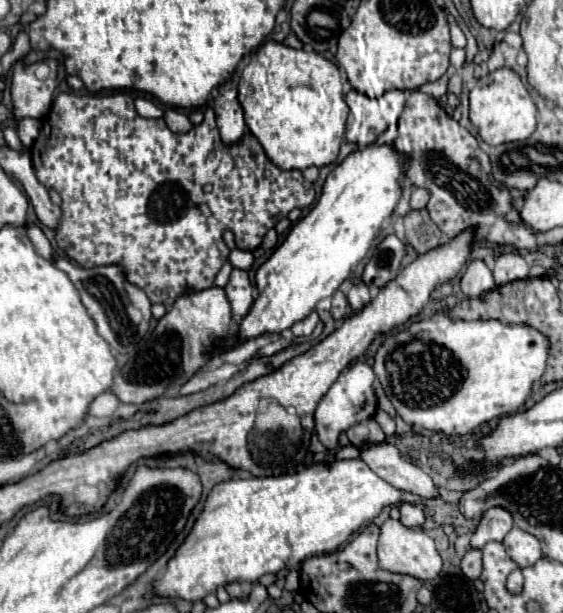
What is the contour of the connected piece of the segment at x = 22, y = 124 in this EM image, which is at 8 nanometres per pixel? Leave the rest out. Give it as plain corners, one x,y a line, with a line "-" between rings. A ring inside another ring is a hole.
32,118
18,120
18,136
20,136
20,142
26,148
30,148
34,144
34,140
38,138
38,132
40,132
40,122
38,120
32,120

